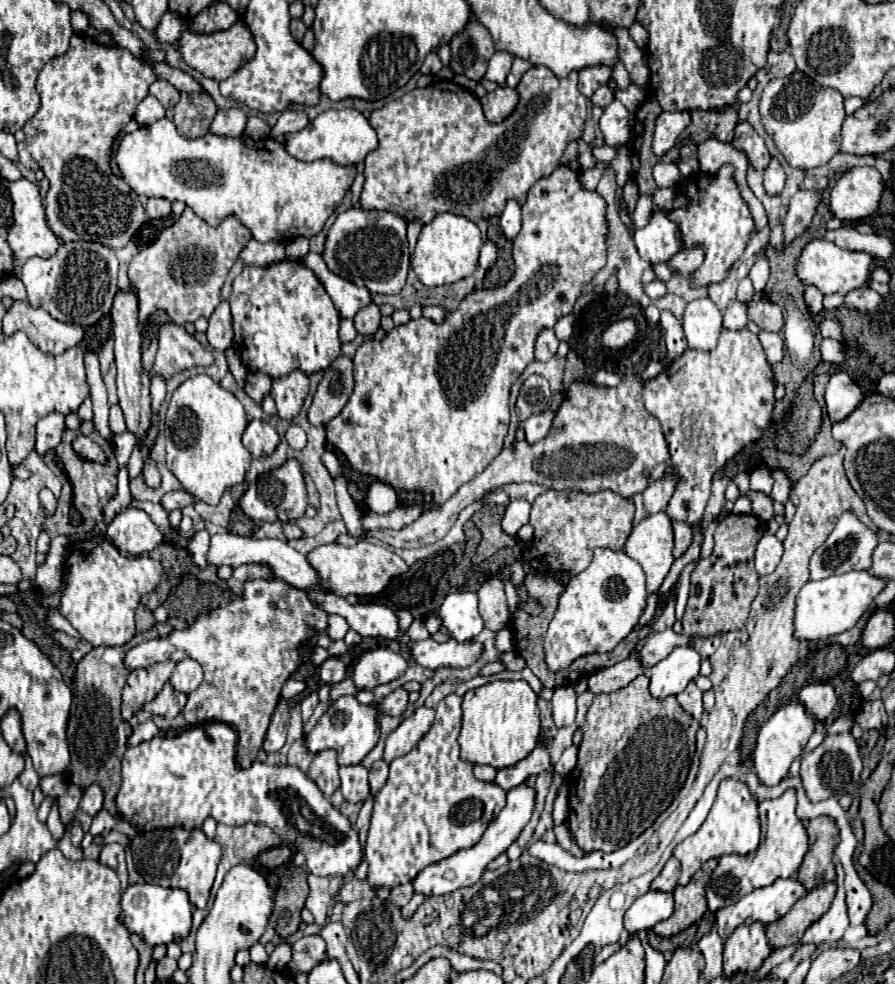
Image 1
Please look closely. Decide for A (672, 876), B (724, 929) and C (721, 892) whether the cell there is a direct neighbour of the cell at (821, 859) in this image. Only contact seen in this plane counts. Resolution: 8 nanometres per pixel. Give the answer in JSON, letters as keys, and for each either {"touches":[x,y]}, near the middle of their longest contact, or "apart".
{"A":"apart","B":{"touches":[801,883]},"C":{"touches":[806,851]}}

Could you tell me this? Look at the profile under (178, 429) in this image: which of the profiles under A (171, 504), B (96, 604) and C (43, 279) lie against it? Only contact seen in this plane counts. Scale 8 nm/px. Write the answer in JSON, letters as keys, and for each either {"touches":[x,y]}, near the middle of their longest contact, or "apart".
{"A":{"touches":[190,493]},"B":"apart","C":"apart"}

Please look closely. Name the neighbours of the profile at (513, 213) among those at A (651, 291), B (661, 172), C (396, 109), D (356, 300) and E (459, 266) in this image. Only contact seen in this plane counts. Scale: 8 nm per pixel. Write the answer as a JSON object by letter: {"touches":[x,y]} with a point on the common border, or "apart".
{"A":"apart","B":"apart","C":{"touches":[506,201]},"D":"apart","E":"apart"}

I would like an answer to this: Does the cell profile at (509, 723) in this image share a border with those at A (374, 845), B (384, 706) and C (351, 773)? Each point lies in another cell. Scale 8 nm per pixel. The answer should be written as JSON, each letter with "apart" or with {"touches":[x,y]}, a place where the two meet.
{"A":{"touches":[459,735]},"B":"apart","C":"apart"}

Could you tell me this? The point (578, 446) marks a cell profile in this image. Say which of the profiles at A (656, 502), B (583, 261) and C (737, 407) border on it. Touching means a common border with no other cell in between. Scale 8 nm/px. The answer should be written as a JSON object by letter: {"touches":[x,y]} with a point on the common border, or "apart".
{"A":{"touches":[656,479]},"B":{"touches":[469,480]},"C":{"touches":[660,426]}}

